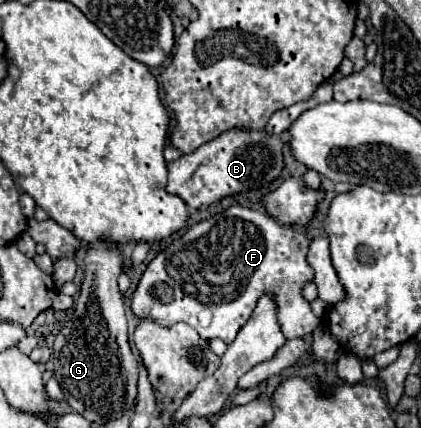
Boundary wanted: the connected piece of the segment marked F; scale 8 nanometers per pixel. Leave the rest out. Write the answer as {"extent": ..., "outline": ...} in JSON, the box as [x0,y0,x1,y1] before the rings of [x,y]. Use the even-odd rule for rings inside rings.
{"extent":[131,205,319,343],"outline":[[[233,205],[227,211],[191,225],[177,241],[173,241],[147,265],[131,297],[131,309],[141,319],[155,319],[161,325],[183,321],[197,329],[203,339],[219,337],[225,343],[231,343],[235,333],[247,323],[247,317],[251,317],[259,297],[263,293],[275,293],[275,301],[279,301],[279,327],[283,329],[285,339],[311,335],[319,325],[319,319],[311,311],[309,301],[303,301],[301,293],[303,285],[313,281],[313,269],[307,265],[307,249],[309,239],[305,233],[277,223],[263,211]]]}

